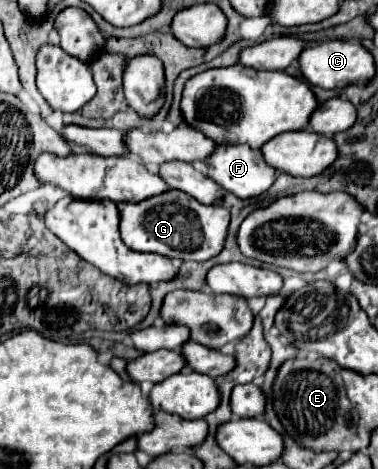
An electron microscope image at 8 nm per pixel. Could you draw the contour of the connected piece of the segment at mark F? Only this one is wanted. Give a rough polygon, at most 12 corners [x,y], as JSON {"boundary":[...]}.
{"boundary":[[216,145],[206,175],[236,197],[264,193],[276,169],[260,149]]}

